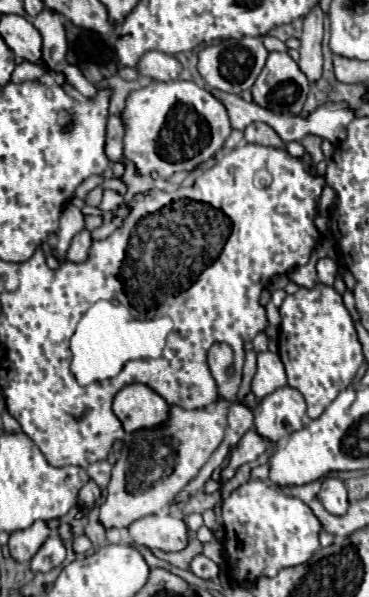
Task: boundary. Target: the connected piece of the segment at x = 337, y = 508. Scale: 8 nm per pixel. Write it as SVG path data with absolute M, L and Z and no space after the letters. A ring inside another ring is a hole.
M326 478L322 482L322 490L318 494L324 508L336 516L342 516L348 510L348 498L346 498L346 486L338 478ZM326 484L336 484L336 488L326 488Z

